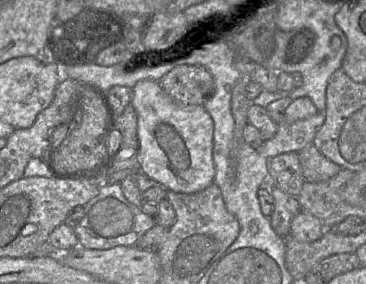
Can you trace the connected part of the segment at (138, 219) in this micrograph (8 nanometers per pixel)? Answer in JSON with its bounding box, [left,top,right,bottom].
[74,183,156,250]

